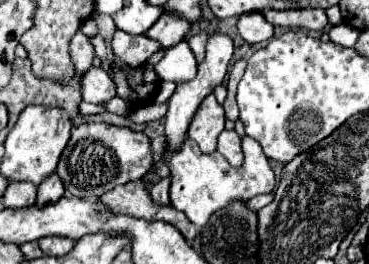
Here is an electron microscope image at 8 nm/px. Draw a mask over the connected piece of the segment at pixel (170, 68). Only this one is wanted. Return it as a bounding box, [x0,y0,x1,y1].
[154,40,196,82]

